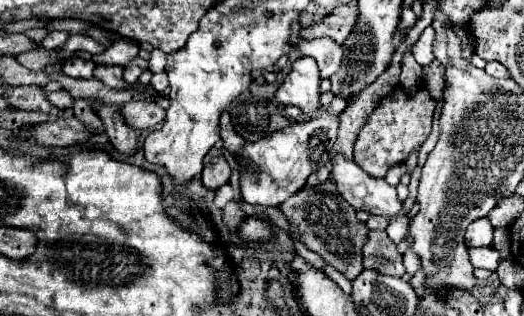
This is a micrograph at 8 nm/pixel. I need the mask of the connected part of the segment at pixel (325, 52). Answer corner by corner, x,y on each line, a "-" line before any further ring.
299,20
291,26
291,44
296,45
305,56
311,56
317,60
321,78
333,76
341,62
343,62
343,46
329,40
329,38
315,38
315,40
301,40
299,38

